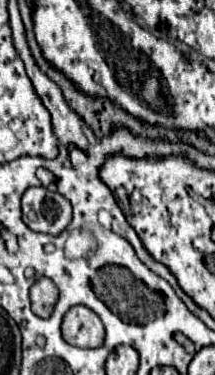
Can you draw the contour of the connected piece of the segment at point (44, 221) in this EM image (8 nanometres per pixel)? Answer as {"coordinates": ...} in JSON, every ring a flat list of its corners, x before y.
{"coordinates":[[29,187,21,201,23,223,37,233,59,235,71,223,71,203,45,187]]}

